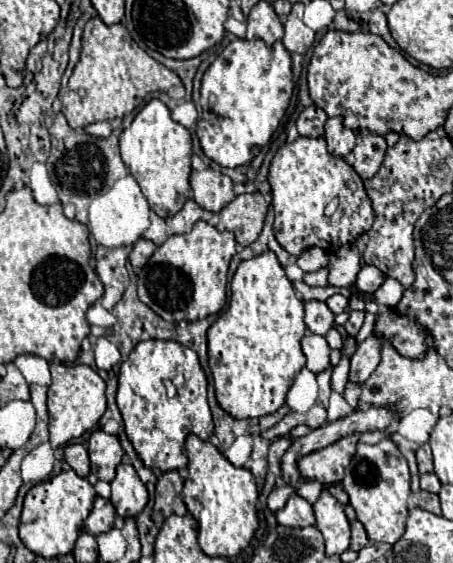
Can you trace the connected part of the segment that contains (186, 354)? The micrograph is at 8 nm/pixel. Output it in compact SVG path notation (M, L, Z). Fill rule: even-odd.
M146 340L140 342L134 352L128 356L126 362L122 362L120 368L120 376L118 376L118 396L116 396L122 420L124 420L124 428L128 434L128 440L132 442L136 454L140 456L140 460L144 462L146 468L150 470L184 470L188 464L188 458L182 452L184 440L188 434L196 434L202 440L208 440L214 432L214 422L212 422L212 414L208 408L208 400L206 400L206 376L200 368L198 356L194 350L178 344L178 342L164 342L164 340ZM182 374L184 384L178 388L176 396L170 398L166 394L166 386L164 382Z

